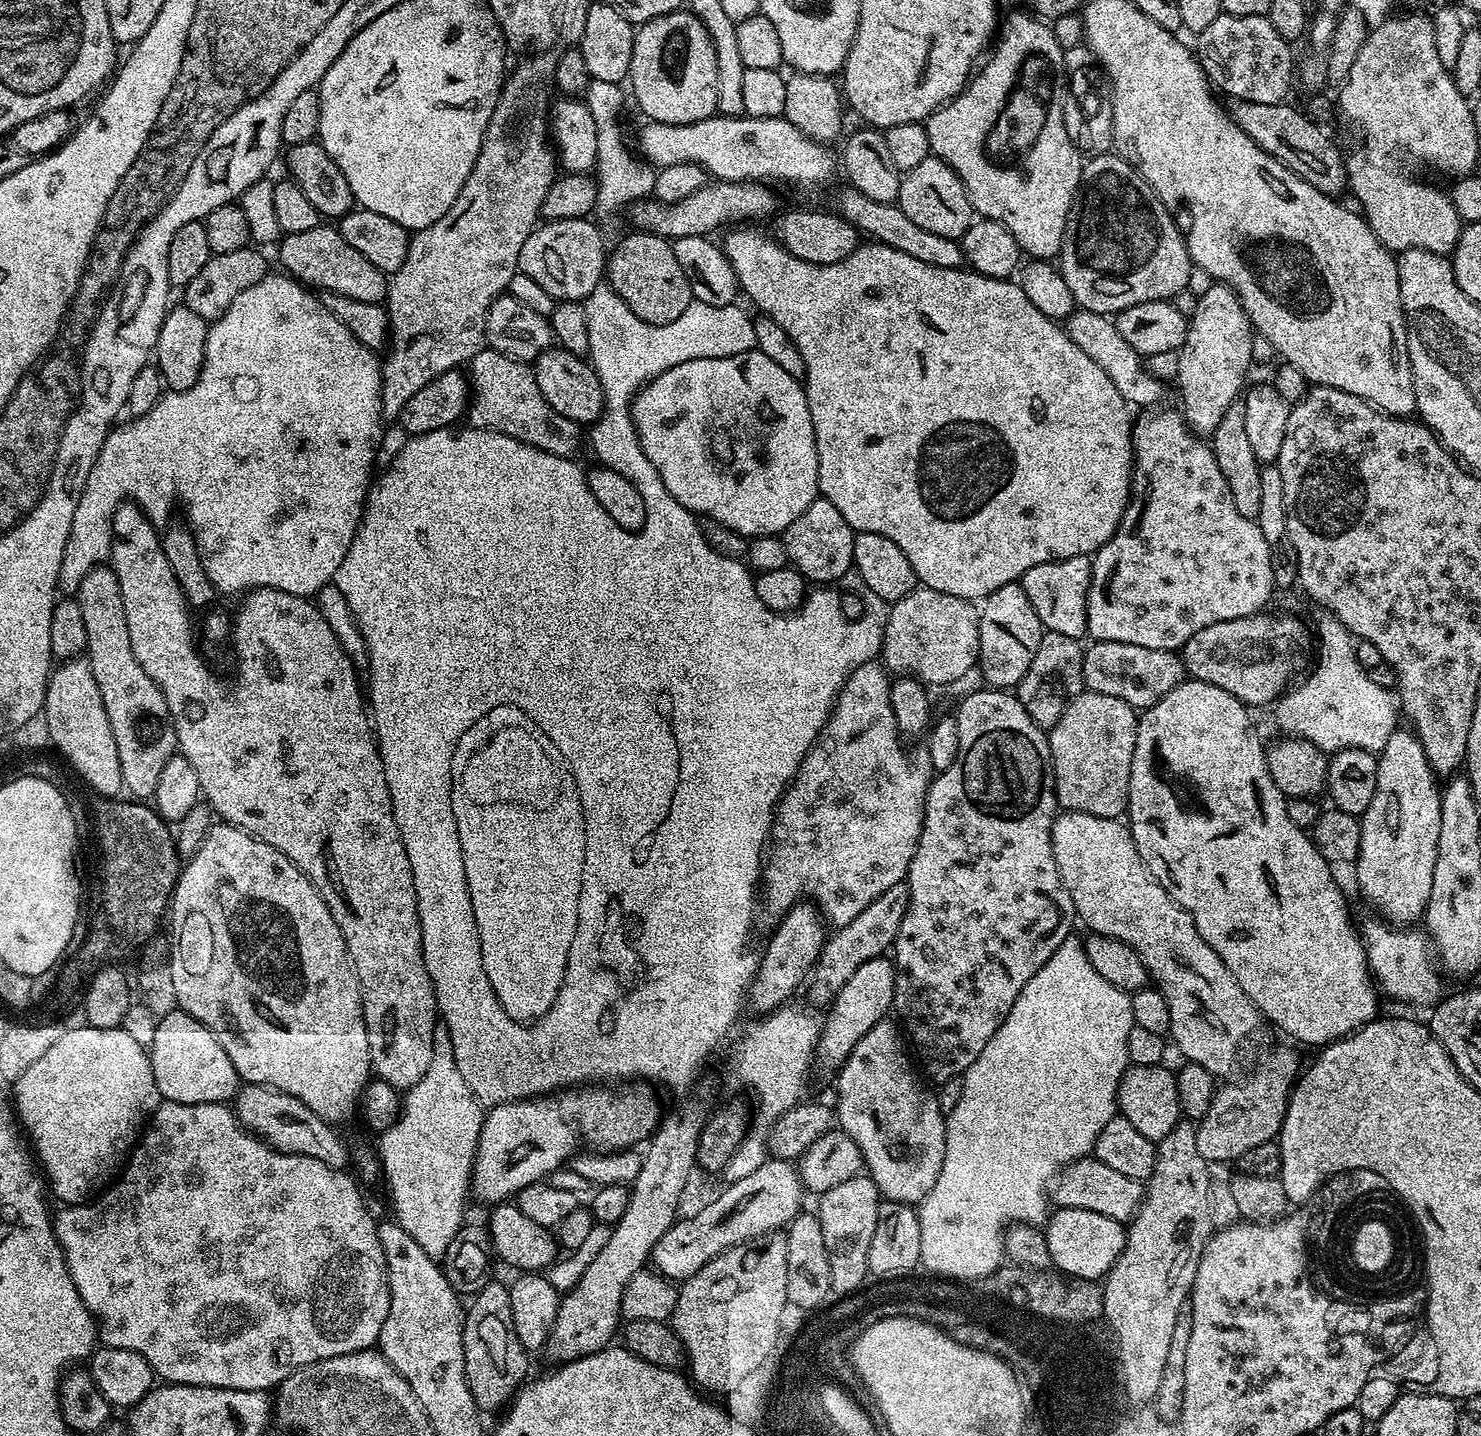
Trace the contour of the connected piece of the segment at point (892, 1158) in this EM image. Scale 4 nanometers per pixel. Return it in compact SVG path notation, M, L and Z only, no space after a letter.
M885 1018L874 1022L874 1026L870 1026L867 1034L862 1034L858 1046L854 1046L846 1062L838 1069L837 1076L840 1077L836 1080L834 1116L839 1131L850 1134L850 1138L858 1142L867 1175L872 1177L881 1197L916 1206L926 1198L926 1194L930 1194L934 1182L938 1182L938 1174L946 1158L946 1114L938 1106L936 1092L927 1088L929 1085L922 1079L914 1060L912 1065L907 1047L905 1033L895 1019Z

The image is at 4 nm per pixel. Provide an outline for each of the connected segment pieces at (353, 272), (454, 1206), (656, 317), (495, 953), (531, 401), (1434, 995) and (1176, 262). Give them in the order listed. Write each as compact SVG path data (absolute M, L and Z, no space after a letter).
M322 222L314 226L314 230L302 230L302 234L287 234L279 241L280 264L285 273L293 280L321 293L333 292L346 298L354 298L358 302L381 303L388 294L388 280L382 273L346 238L342 238L339 227L327 228L327 223Z
M443 1022L437 1023L434 1050L430 1054L430 1066L426 1066L426 1074L422 1074L422 1078L418 1078L418 1082L414 1082L414 1086L403 1093L400 1117L394 1126L378 1136L378 1163L382 1180L388 1183L392 1208L396 1211L394 1219L433 1258L442 1258L446 1254L446 1246L450 1246L454 1234L458 1234L458 1230L466 1223L464 1203L470 1200L472 1163L476 1157L476 1143L485 1115L480 1101L470 1086L466 1086L466 1078L462 1078L458 1071L458 1062L454 1062L454 1050L446 1026Z
M632 230L616 244L616 249L606 256L606 283L614 289L618 298L642 318L642 322L665 324L679 318L682 310L690 306L694 299L690 282L674 258L671 243L663 236L656 236L647 230Z
M503 704L490 714L482 714L466 734L456 743L452 759L452 813L458 826L458 842L462 846L462 866L466 866L467 889L470 891L471 905L474 909L475 925L478 926L479 948L482 950L483 969L487 980L512 1020L534 1022L552 1008L558 990L564 981L565 968L568 965L569 950L577 930L578 903L576 888L578 876L584 869L584 811L578 794L576 779L572 770L562 758L558 746L550 742L548 735L541 730L520 708Z
M485 347L470 362L470 403L466 420L471 427L501 432L555 456L575 457L582 448L582 428L570 418L562 418L538 390L535 371L525 361L506 358L498 350Z
M1383 918L1368 920L1362 929L1362 941L1364 952L1368 956L1368 967L1372 973L1373 980L1376 981L1379 991L1385 997L1392 1000L1401 1000L1404 1004L1428 1004L1432 1006L1441 999L1440 976L1441 969L1438 967L1437 957L1430 943L1429 937L1423 931L1415 932L1417 929L1412 926L1393 926Z
M1105 154L1103 156L1093 156L1083 165L1080 173L1080 190L1074 197L1072 212L1068 216L1068 225L1064 231L1064 245L1060 248L1058 257L1058 267L1060 273L1066 278L1066 286L1070 286L1070 294L1074 294L1077 305L1091 312L1102 312L1105 314L1115 314L1126 310L1130 306L1138 306L1142 302L1154 302L1155 300L1171 300L1174 294L1185 291L1190 278L1190 270L1193 262L1188 257L1188 246L1186 236L1183 231L1176 229L1176 224L1172 221L1173 213L1168 205L1163 204L1156 197L1155 190L1145 182L1139 174L1127 163L1115 154Z

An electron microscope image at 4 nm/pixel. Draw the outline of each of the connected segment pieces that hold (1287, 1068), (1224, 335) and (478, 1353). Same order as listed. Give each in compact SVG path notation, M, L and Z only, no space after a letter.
M1288 1048L1272 1052L1241 1084L1224 1084L1217 1087L1210 1110L1196 1124L1198 1154L1204 1160L1235 1162L1246 1150L1262 1146L1262 1142L1276 1140L1288 1109L1288 1097L1302 1072L1300 1056Z
M1214 282L1210 286L1210 290L1206 290L1198 296L1198 306L1194 310L1194 314L1188 321L1188 333L1186 334L1186 342L1180 347L1180 361L1177 364L1177 372L1174 377L1175 383L1180 383L1180 400L1184 403L1182 407L1182 415L1184 421L1188 423L1189 428L1201 438L1211 437L1212 432L1218 426L1218 422L1222 422L1222 414L1226 414L1226 410L1232 405L1233 402L1245 391L1246 383L1244 384L1244 375L1248 372L1248 367L1252 364L1252 336L1254 340L1254 329L1250 318L1246 314L1246 310L1242 306L1242 302L1236 297L1236 291L1229 288L1227 284Z
M485 1283L481 1292L471 1297L472 1305L467 1305L464 1314L464 1361L466 1362L466 1382L470 1386L470 1394L474 1394L474 1402L480 1407L481 1413L499 1413L516 1394L516 1389L529 1379L528 1356L529 1349L518 1342L518 1334L514 1334L514 1318L510 1314L509 1285Z

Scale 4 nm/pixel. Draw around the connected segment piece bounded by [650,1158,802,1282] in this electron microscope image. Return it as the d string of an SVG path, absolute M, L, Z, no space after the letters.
M765 1159L764 1164L758 1166L758 1170L746 1174L746 1178L731 1181L727 1186L729 1188L725 1192L717 1194L716 1200L710 1201L705 1208L698 1209L693 1216L688 1216L685 1220L684 1217L677 1219L676 1223L670 1226L670 1230L666 1230L666 1234L662 1234L662 1238L658 1238L650 1257L650 1264L667 1280L673 1282L688 1280L694 1274L698 1274L698 1270L702 1270L702 1266L706 1266L706 1262L710 1262L715 1256L722 1255L726 1250L737 1248L738 1245L753 1240L759 1240L761 1236L766 1236L770 1232L787 1229L790 1221L800 1215L802 1211L800 1173L793 1161Z

